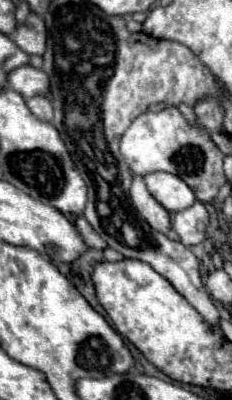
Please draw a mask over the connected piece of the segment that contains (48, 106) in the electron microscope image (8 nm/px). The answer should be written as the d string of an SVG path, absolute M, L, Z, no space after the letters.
M36 95L34 99L28 99L26 105L30 107L30 111L32 111L38 119L42 119L42 121L52 121L52 103L50 103L46 97Z

